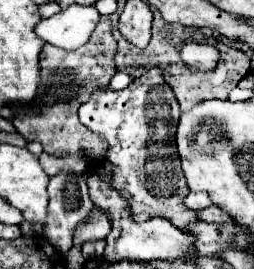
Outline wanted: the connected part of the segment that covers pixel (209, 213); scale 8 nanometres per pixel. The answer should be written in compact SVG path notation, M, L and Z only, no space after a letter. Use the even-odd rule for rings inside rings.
M211 205L211 207L203 209L203 211L199 211L199 213L197 213L197 217L199 217L199 221L207 221L207 223L219 223L219 225L229 223L227 213L225 213L225 211L221 211L221 209L219 209L219 207L215 207L215 205Z

